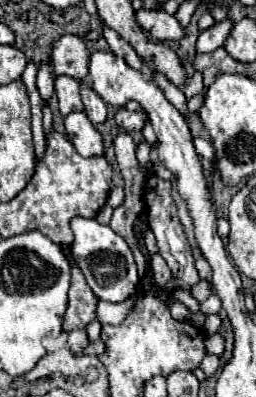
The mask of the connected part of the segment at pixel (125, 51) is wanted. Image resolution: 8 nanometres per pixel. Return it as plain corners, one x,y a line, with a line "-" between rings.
103,24
103,36
105,36
105,40
107,40
107,44
109,44
109,48
113,50
115,56
125,58
125,62
127,62
131,68
135,68
135,70
141,70
141,68
143,68
143,60
137,56
137,52
133,50
133,46
131,46
129,42
125,42
121,36
117,36
117,32
113,32
113,30
111,30
109,26
105,26
105,24

